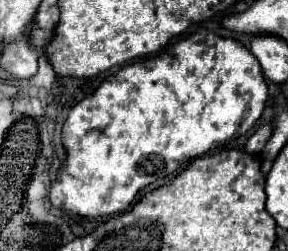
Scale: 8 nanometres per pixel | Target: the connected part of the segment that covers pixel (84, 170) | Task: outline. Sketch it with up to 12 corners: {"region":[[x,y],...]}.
{"region":[[202,30],[106,78],[62,126],[50,202],[126,212],[244,136],[258,60]]}

